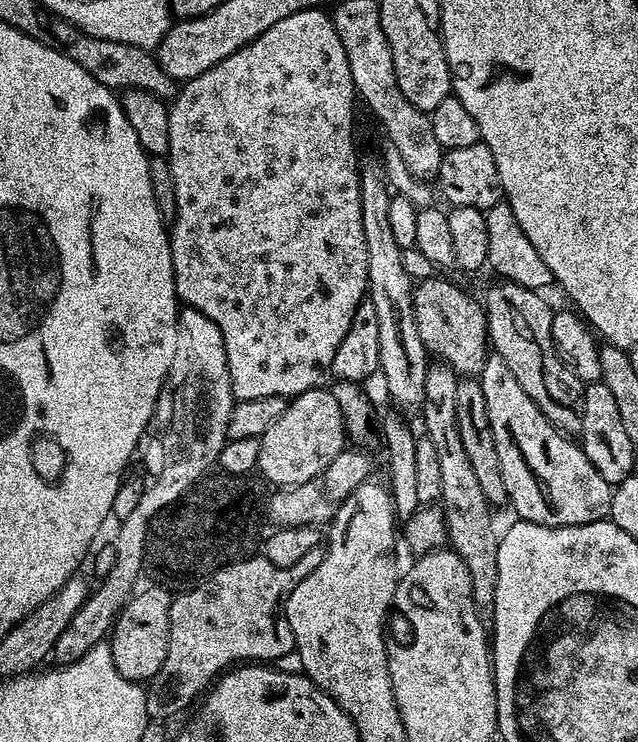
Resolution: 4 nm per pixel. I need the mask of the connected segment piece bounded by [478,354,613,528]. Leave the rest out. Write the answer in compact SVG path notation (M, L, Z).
M489 354L478 377L486 397L486 414L498 446L498 466L502 466L502 482L506 482L508 504L519 519L551 528L569 528L593 524L610 513L613 485L598 474L586 458L583 447L576 444L544 417L542 410L518 386L518 378L510 374L510 366L502 358Z

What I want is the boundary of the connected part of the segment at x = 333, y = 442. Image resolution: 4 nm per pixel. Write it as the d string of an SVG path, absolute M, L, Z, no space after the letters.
M324 386L311 388L302 394L291 397L287 401L281 417L258 439L260 441L258 459L263 465L263 473L269 485L293 488L304 482L310 482L315 476L322 475L330 466L330 462L334 462L337 454L343 452L346 447L344 415L338 406L338 398L334 398L331 390Z

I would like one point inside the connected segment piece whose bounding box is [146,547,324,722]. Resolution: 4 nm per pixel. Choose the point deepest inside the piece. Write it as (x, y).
(239, 615)

